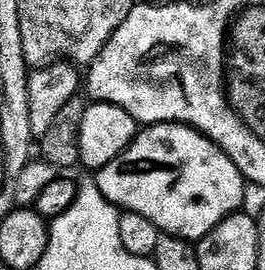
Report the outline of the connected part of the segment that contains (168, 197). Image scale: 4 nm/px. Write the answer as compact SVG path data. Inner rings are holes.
M152 125L143 128L134 142L112 163L97 170L96 184L106 200L118 206L119 210L136 215L144 215L157 227L159 234L167 237L179 237L191 243L197 243L208 231L217 227L230 213L239 212L246 201L248 182L242 173L228 159L228 155L214 142L191 129L189 125Z

